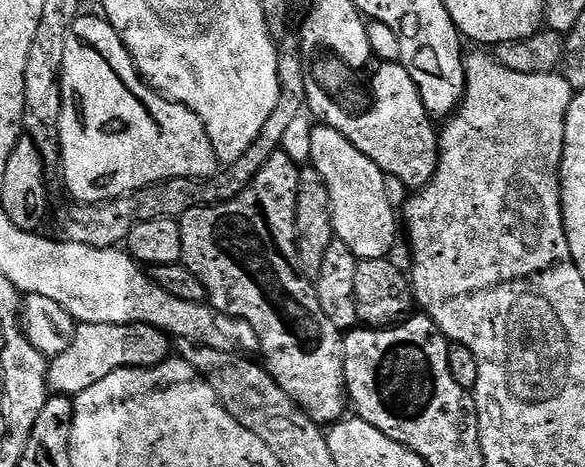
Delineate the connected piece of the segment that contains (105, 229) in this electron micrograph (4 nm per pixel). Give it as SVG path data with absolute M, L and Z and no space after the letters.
M287 35L281 38L278 45L278 62L276 75L280 77L280 97L276 99L276 107L268 123L264 123L264 131L236 159L236 163L225 166L221 171L215 172L213 177L195 179L192 177L173 177L152 183L143 189L132 191L123 197L111 201L101 201L95 205L85 203L70 203L66 214L62 217L61 236L72 243L80 243L84 247L97 249L116 249L130 236L132 227L140 227L140 223L152 223L152 219L168 219L173 221L181 219L189 209L204 207L205 205L219 205L236 199L256 179L260 167L268 163L274 153L279 152L286 128L293 120L303 116L306 109L306 92L304 91L304 71L302 70L302 50L297 36Z

